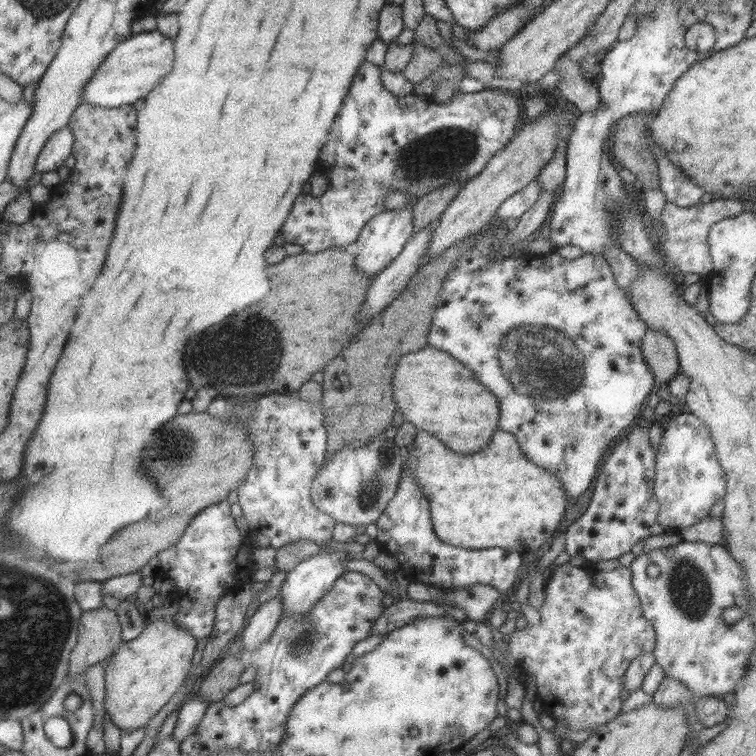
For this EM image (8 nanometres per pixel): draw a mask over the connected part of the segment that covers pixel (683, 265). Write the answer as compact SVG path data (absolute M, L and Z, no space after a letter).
M710 197L703 202L681 208L671 203L665 203L658 222L663 228L663 234L657 236L661 245L664 261L679 275L698 274L705 276L711 270L711 257L707 234L710 226L719 220L738 216L742 212L738 198Z

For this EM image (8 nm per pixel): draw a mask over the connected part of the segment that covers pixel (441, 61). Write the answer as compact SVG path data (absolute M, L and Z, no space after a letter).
M419 40L411 43L411 58L402 71L402 76L414 86L422 83L425 77L430 76L439 65L445 65L445 58L433 52L429 46L421 44Z

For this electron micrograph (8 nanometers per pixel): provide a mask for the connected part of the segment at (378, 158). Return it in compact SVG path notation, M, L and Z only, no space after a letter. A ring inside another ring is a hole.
M366 60L361 62L355 72L355 77L348 88L345 98L337 112L337 116L333 119L333 124L328 132L328 138L326 144L323 144L323 174L328 181L326 190L318 197L305 196L302 193L293 200L293 206L286 222L281 224L281 230L286 245L293 243L302 247L303 252L319 252L328 248L341 247L345 248L350 242L355 242L363 225L367 223L373 216L385 212L385 206L383 206L383 197L389 193L389 191L399 190L399 192L409 195L409 198L419 198L424 194L432 191L432 189L439 188L441 186L449 185L449 183L461 183L464 184L469 179L477 176L481 169L485 168L487 161L491 160L491 156L495 152L503 149L505 145L510 141L513 136L513 132L516 132L520 125L520 100L521 93L514 91L507 91L507 93L499 93L499 91L493 91L491 89L483 89L479 92L461 93L454 92L449 102L445 104L439 104L435 102L432 97L417 96L413 92L408 95L394 95L391 94L385 87L382 86L380 77L380 68L376 64L371 64Z

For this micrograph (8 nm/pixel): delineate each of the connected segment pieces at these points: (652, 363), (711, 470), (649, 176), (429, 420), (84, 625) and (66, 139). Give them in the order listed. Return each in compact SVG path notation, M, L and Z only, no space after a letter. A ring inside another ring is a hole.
M647 329L639 349L647 369L653 373L656 386L667 384L679 370L675 343L667 333Z
M682 413L675 416L673 420L669 420L656 450L653 484L653 495L659 504L656 523L661 524L661 526L668 526L673 530L671 533L679 535L680 530L688 529L693 524L697 524L701 519L708 516L715 503L722 501L725 493L725 472L720 468L715 457L715 448L707 426L691 413Z
M633 112L621 117L615 126L626 126L621 134L615 134L611 144L611 157L619 168L627 168L635 178L639 190L659 187L659 174L647 140L645 139L645 120L650 115Z
M427 345L417 352L402 355L393 368L391 396L395 410L399 408L401 417L410 422L417 431L424 431L443 442L456 454L472 454L490 444L492 435L498 431L499 403L497 397L475 379L471 370L463 363L435 347Z
M101 606L82 611L77 640L68 658L67 675L82 676L89 666L107 659L121 642L120 624L114 610Z
M65 125L60 130L49 135L44 148L39 150L35 158L35 171L44 173L49 170L55 171L62 165L64 160L71 154L73 148L73 133L71 127Z

